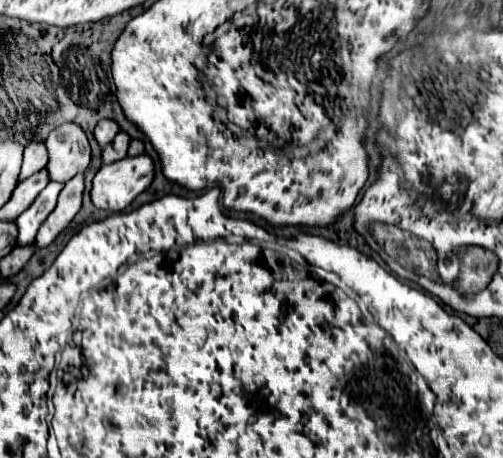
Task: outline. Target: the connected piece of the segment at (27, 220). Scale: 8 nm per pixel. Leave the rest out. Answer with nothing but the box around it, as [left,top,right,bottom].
[16,181,64,247]

